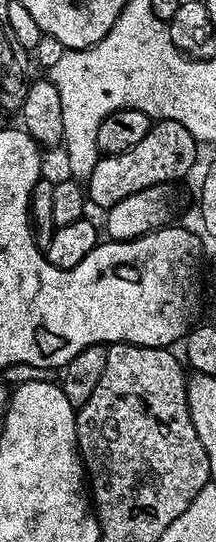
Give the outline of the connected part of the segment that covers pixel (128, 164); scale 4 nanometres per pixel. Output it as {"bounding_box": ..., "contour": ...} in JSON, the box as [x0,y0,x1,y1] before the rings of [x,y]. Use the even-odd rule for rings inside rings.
{"bounding_box":[87,120,199,208],"contour":[[[175,120],[154,121],[147,136],[143,136],[143,140],[135,144],[135,148],[98,157],[95,168],[87,179],[88,201],[92,205],[94,202],[95,205],[101,206],[100,208],[108,208],[119,204],[119,200],[125,199],[126,196],[143,192],[143,188],[151,188],[164,182],[176,183],[176,178],[183,177],[196,164],[197,150],[199,143],[191,136],[191,132],[187,132],[187,128],[183,128],[183,124]]]}

